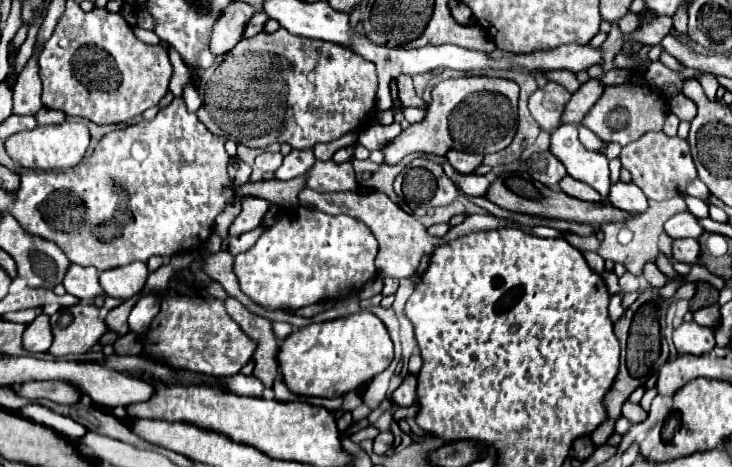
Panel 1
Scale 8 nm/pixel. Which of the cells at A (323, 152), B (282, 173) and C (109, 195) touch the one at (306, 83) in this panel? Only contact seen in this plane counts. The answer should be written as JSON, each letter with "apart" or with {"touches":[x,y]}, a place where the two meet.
{"A":{"touches":[319,142]},"B":{"touches":[302,149]},"C":{"touches":[208,127]}}

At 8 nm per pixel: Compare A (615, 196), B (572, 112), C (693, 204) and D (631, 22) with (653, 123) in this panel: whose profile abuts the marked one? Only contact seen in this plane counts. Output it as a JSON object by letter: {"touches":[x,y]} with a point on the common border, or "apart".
{"A":"apart","B":{"touches":[594,103]},"C":"apart","D":"apart"}

